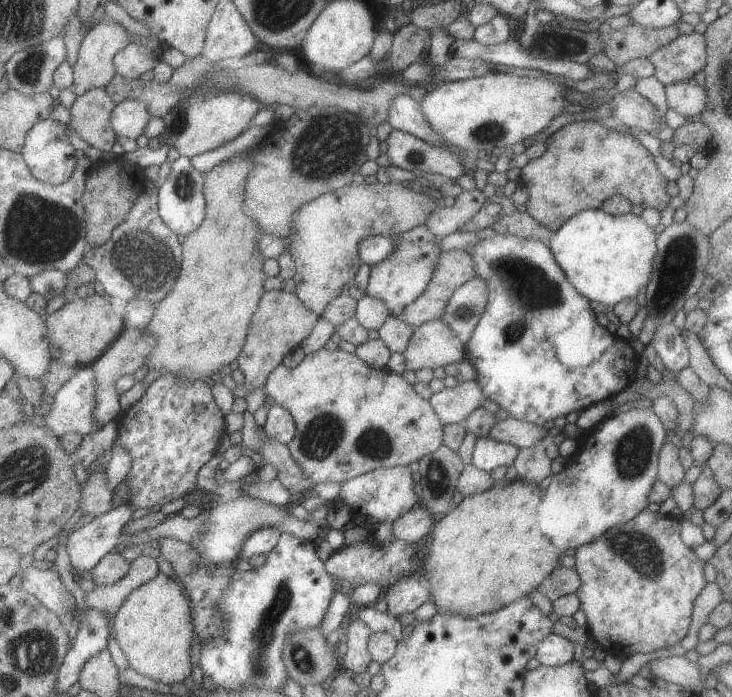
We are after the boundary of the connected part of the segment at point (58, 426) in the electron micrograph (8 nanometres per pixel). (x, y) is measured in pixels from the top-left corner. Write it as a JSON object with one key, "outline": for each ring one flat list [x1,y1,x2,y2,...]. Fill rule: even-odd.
{"outline":[[77,366,74,375,55,392,51,410,42,416,42,426,57,437,69,433,85,436,99,430,101,426,97,426,97,422,93,420,93,382,95,380,90,366]]}

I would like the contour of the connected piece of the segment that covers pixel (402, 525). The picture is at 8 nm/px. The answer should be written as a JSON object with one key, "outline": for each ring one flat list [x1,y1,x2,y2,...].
{"outline":[[419,503,409,512,396,518,391,524,391,530,394,540,401,542,417,542,419,538,429,532,438,518,434,518,431,512]]}

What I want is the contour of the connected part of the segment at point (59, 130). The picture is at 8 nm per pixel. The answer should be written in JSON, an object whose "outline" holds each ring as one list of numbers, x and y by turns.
{"outline":[[48,118,35,122,26,132,20,154,33,178,45,184,58,185,73,174,77,158,73,155,75,149,69,142,66,127,69,125]]}

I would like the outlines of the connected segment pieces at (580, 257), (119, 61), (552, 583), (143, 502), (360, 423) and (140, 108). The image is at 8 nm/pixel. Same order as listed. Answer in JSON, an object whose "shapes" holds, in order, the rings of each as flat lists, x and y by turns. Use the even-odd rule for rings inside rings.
{"shapes":[[[585,209,565,221,561,228,553,231,548,248,561,268,569,284,588,301,601,302,606,306,615,306,621,300,635,298,651,278,651,263,657,252,657,234,647,226,640,215,631,212,611,216,601,209]],[[130,42,124,46,113,57,113,66,115,66,116,74,127,79,139,79,141,74,152,70,157,58,153,58,153,54,141,46,137,46,135,42]],[[559,564,541,581,536,590,552,603,559,596,575,593,579,584,575,569,564,568]],[[171,372,161,373,145,389,139,400,114,419,117,444,129,454,131,464,123,482,129,488,129,500,135,508,166,506,177,502,196,489,195,476,199,468,215,456,215,447,225,431,223,414,213,400,210,382,177,378]],[[325,348,306,354,295,368,279,364,269,372,264,391,274,404,287,409,296,426,295,436,286,444,291,458,311,482,345,482,372,470,402,466,437,450,443,442,443,423,429,404,401,374,387,368,371,368,355,353]],[[137,98,122,100,111,111,111,130,115,136,136,139,143,134,147,120,151,120,151,114,145,102]]]}

